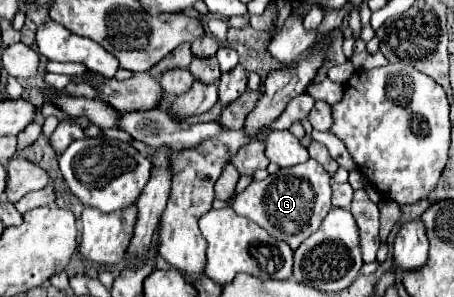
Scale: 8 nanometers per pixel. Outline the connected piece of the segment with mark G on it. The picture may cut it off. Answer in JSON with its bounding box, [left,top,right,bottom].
[232,158,332,250]

